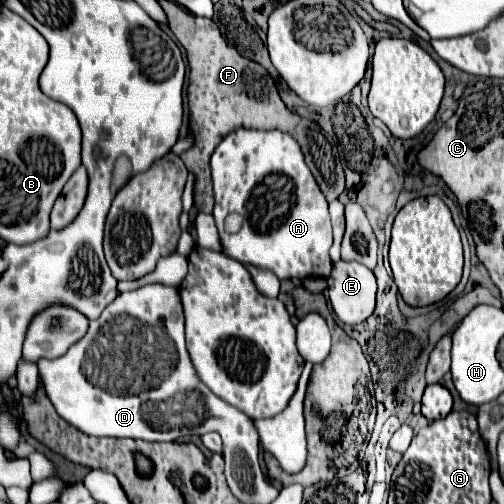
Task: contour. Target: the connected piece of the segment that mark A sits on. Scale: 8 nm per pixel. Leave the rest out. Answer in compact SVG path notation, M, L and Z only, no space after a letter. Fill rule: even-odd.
M239 128L239 130L233 130L229 136L225 136L221 140L221 144L215 148L213 156L211 156L211 174L213 174L213 192L215 192L215 208L213 208L213 216L215 216L215 224L217 224L217 230L219 230L219 236L221 236L221 252L245 266L255 266L255 268L261 268L261 270L271 270L279 280L303 280L307 276L311 278L327 278L329 272L331 272L331 258L329 258L329 248L331 248L331 242L333 242L333 236L331 236L331 222L329 222L329 212L327 212L327 200L323 196L323 192L319 190L311 170L307 168L305 160L303 160L303 152L299 148L299 144L293 140L293 136L285 134L285 132L279 132L279 130L269 130L269 132L261 132L261 130L245 130L245 128ZM229 214L241 214L243 216L243 226L239 232L235 234L227 234L225 232L225 218Z

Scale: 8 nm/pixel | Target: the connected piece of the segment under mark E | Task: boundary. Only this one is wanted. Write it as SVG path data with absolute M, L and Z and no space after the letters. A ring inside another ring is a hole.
M339 260L329 276L329 302L337 318L345 324L365 322L375 308L375 276L357 262Z

